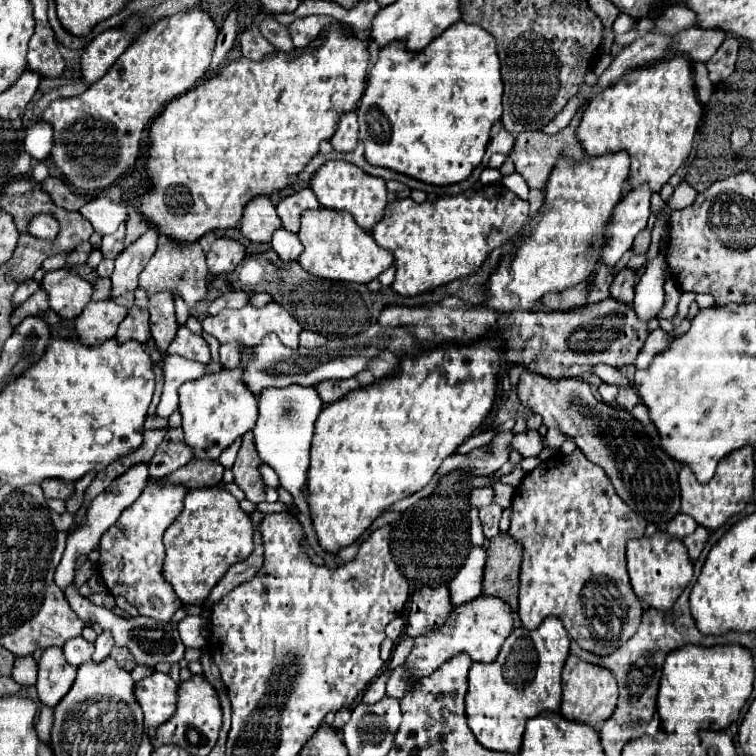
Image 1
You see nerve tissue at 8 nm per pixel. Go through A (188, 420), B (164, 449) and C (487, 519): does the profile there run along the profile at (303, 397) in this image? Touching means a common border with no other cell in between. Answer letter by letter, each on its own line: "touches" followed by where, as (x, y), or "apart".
A: touches (257, 415)
B: apart
C: apart

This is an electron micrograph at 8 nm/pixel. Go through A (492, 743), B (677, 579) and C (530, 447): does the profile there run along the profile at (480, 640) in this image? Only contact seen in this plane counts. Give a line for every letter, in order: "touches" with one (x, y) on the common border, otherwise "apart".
A: touches (497, 653)
B: apart
C: apart

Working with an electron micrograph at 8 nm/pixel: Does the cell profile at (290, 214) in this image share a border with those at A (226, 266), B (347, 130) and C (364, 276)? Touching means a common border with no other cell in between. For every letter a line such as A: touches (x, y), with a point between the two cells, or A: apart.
A: apart
B: apart
C: touches (302, 214)

